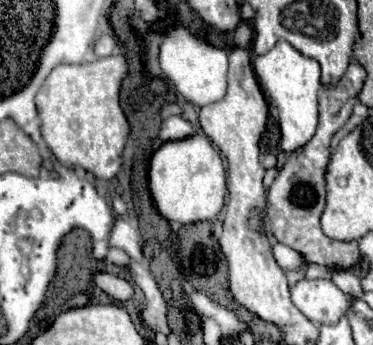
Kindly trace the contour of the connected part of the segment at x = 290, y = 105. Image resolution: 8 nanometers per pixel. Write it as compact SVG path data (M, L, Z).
M280 40L268 54L254 58L254 72L264 90L270 94L270 102L278 108L282 140L280 146L286 154L302 148L312 140L318 126L318 90L320 90L320 66L316 60L302 56L288 42Z

